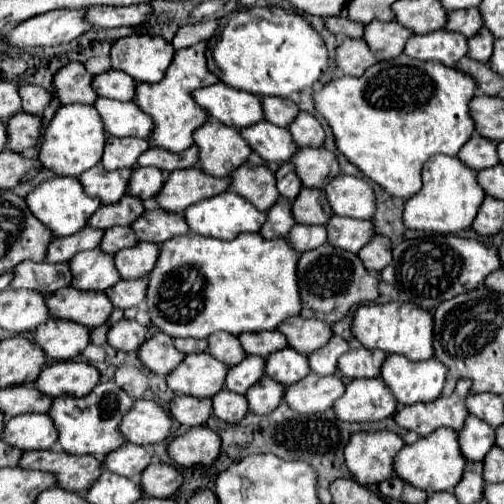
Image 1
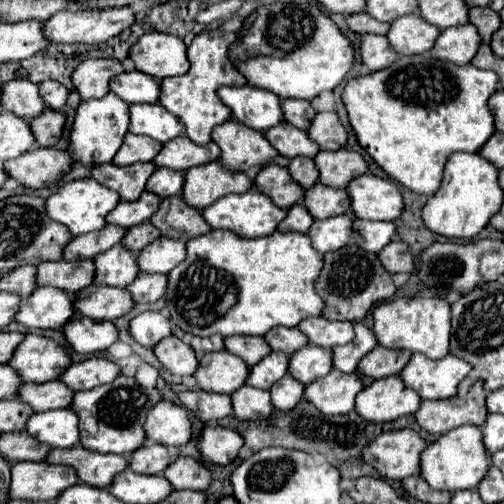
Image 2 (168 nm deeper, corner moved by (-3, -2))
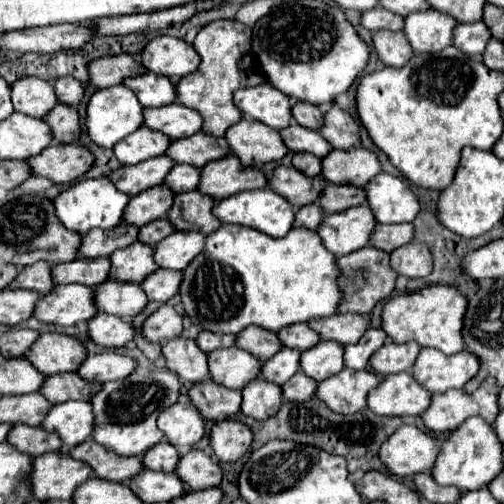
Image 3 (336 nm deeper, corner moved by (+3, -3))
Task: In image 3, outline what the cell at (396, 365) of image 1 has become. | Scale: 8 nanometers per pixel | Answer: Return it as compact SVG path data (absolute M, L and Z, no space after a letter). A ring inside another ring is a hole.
M422 349L412 373L432 393L444 393L448 389L462 389L478 373L480 365L482 365L480 359L470 351L460 351L456 355L444 355L438 349Z

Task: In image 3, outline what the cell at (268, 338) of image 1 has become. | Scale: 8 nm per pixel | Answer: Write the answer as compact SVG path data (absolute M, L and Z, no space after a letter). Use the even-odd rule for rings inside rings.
M296 323L292 327L284 327L278 331L278 337L282 339L284 347L294 347L300 351L306 351L314 347L320 341L320 335L308 327L308 323Z

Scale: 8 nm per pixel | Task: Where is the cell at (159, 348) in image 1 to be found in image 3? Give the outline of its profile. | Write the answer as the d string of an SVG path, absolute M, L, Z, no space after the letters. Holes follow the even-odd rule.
M176 337L164 343L164 357L168 359L168 369L180 379L190 383L200 383L208 377L208 355L198 349L196 341Z

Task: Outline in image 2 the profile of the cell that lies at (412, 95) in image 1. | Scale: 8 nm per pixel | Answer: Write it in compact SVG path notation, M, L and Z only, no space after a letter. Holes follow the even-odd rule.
M430 54L400 56L392 66L348 80L342 92L342 102L348 112L350 126L358 144L370 158L404 188L432 196L440 186L440 172L448 154L476 152L494 132L494 120L486 106L490 94L496 90L498 76L492 70L468 66L452 66L430 58Z

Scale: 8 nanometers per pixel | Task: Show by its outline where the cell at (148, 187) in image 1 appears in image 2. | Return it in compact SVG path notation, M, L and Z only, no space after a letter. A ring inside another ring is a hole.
M156 168L146 182L146 192L156 194L158 198L168 198L168 196L176 196L182 190L182 184L184 184L184 176L180 172L168 168Z

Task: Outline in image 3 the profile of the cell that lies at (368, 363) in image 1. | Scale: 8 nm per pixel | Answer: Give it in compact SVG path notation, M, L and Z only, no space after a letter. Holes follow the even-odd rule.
M386 343L372 355L370 367L378 375L392 375L392 373L410 371L416 363L420 349L422 347L418 343L404 343L404 345Z

